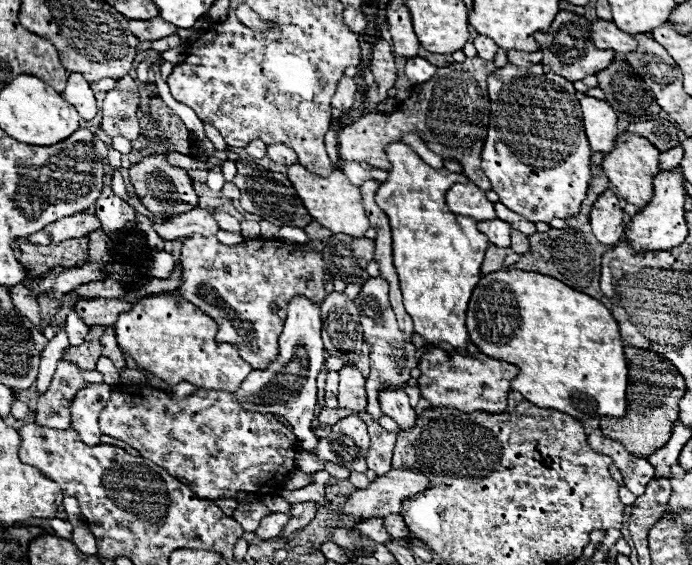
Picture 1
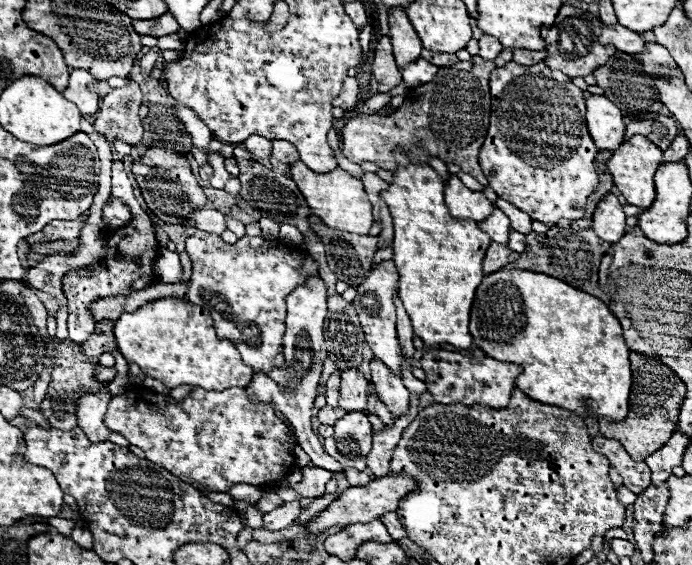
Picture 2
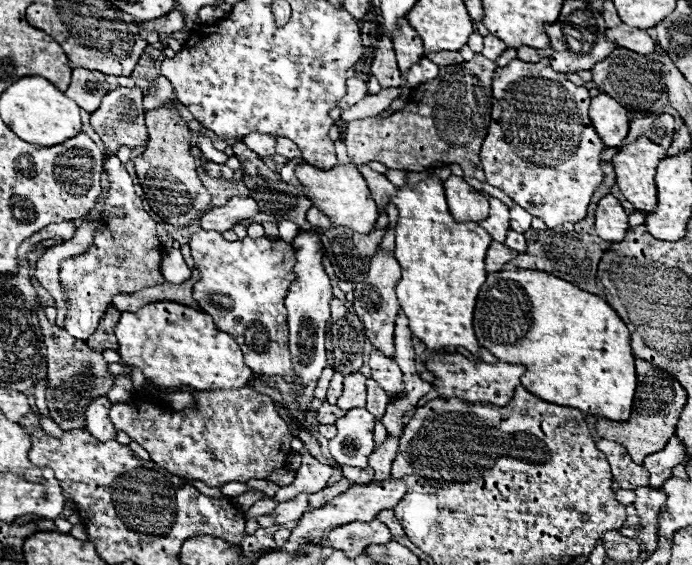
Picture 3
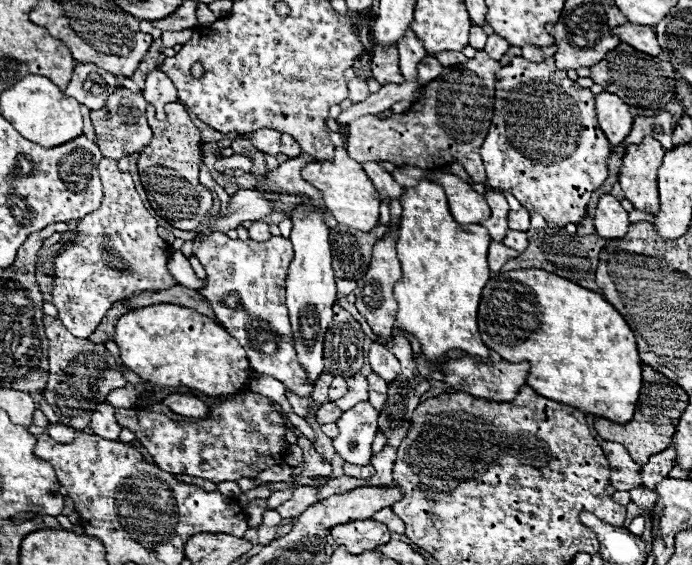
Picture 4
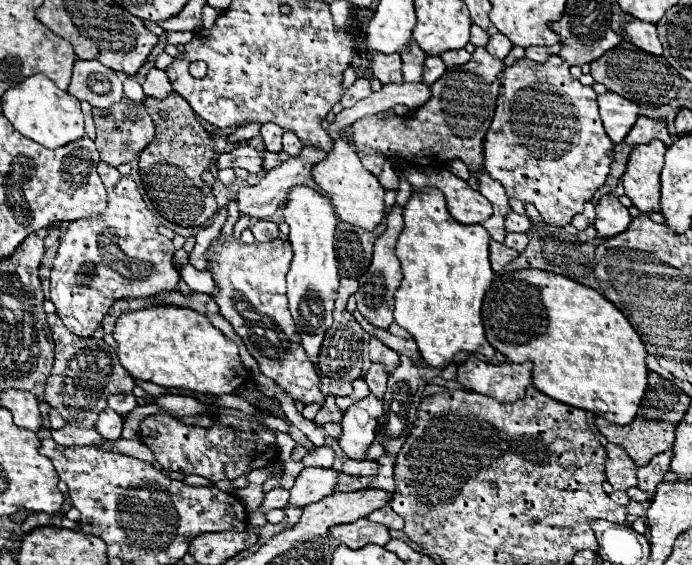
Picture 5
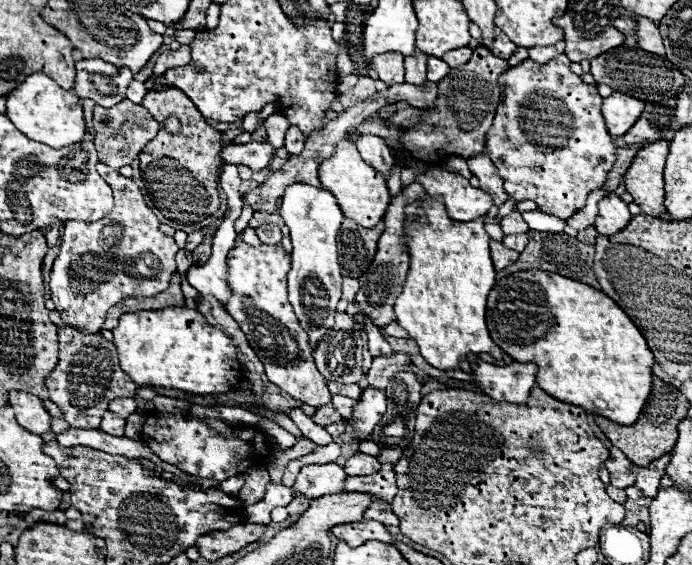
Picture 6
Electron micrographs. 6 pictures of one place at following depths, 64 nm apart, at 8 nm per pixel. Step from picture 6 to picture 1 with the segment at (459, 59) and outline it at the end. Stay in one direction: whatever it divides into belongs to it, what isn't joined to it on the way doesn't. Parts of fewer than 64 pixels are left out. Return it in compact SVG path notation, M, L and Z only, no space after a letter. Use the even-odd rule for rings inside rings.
M420 48L420 50L418 50L418 56L422 56L424 60L428 60L428 62L430 62L430 64L434 64L434 66L448 66L448 64L452 64L452 62L454 62L450 54L432 54L432 52L424 50L424 48Z

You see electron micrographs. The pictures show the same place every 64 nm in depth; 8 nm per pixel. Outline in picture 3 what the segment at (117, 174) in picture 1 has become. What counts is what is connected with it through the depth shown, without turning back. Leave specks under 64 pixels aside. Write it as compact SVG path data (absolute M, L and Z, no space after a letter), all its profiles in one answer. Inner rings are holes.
M116 156L104 160L104 174L108 176L110 186L102 204L104 210L96 222L94 242L84 254L60 262L60 284L68 304L64 328L80 340L88 340L88 336L94 334L108 302L112 302L116 294L134 294L136 290L166 282L160 270L162 244L156 236L156 222L144 210L140 196L134 192L130 174ZM114 210L120 210L122 216L116 216Z

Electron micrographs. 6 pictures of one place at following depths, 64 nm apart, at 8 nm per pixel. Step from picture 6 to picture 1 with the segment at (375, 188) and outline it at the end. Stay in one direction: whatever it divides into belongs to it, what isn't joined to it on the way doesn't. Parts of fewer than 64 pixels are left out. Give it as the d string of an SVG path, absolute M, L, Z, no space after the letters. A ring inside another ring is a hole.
M290 164L288 176L290 176L290 182L296 188L296 193L304 202L310 216L316 222L320 222L324 228L328 228L332 232L356 236L356 238L362 238L366 234L366 230L370 228L370 220L368 220L364 206L362 206L360 188L350 184L350 180L344 176L344 172L334 170L330 176L316 176L316 174L310 174L300 164Z

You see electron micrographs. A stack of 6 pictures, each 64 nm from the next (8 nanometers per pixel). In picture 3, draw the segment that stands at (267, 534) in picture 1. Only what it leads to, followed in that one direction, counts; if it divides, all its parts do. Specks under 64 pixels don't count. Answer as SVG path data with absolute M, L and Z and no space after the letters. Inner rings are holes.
M302 492L298 494L294 500L282 502L272 510L272 516L276 518L276 524L286 524L286 522L294 522L298 520L306 510L308 510L308 494Z

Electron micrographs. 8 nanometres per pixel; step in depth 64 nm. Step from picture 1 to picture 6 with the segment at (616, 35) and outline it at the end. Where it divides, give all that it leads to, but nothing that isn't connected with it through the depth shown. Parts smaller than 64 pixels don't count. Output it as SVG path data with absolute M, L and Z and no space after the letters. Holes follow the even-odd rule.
M638 18L638 46L642 50L648 50L652 54L660 54L664 56L664 44L662 44L662 36L660 36L660 30L658 26L648 20L648 18Z

